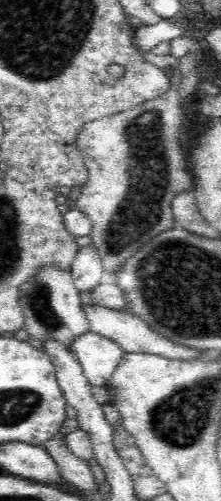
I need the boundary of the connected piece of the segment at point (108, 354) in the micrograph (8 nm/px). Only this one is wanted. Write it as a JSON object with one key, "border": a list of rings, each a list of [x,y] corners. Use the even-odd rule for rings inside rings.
{"border":[[[91,332],[77,337],[71,350],[83,366],[83,374],[90,385],[96,386],[106,386],[111,381],[126,353],[115,341]]]}

